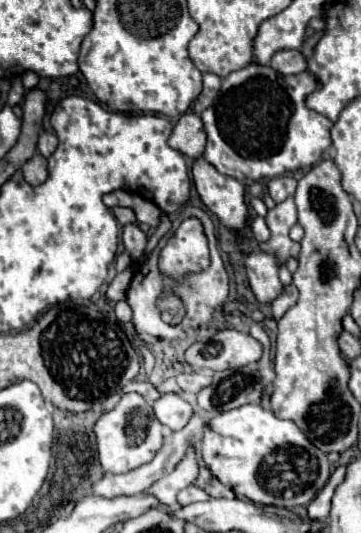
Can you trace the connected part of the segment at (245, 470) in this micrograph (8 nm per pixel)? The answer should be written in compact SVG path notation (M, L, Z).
M246 404L236 410L228 410L222 414L216 414L204 430L202 438L202 458L210 472L226 486L230 486L238 498L248 498L254 504L272 504L272 506L284 506L284 508L294 508L308 504L314 494L292 494L292 496L274 496L266 492L258 480L256 472L260 468L260 462L264 460L266 454L274 452L276 448L292 444L292 446L302 446L310 454L316 452L316 448L306 440L306 436L300 432L300 428L290 422L290 420L280 420L274 416L272 410L262 408L260 404Z

